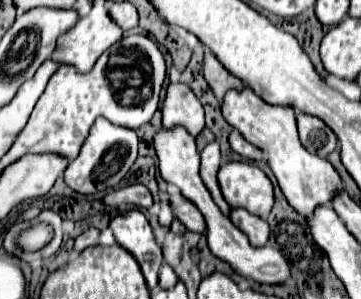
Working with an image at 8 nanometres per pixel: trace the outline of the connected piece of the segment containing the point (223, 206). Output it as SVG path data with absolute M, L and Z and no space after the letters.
M210 142L202 150L200 156L202 156L202 164L200 164L200 178L202 178L202 182L210 190L212 198L218 204L218 208L222 210L222 214L230 216L230 206L222 198L222 192L220 192L220 186L218 186L218 180L216 180L216 174L218 174L218 168L220 168L220 146L218 146L218 142Z

